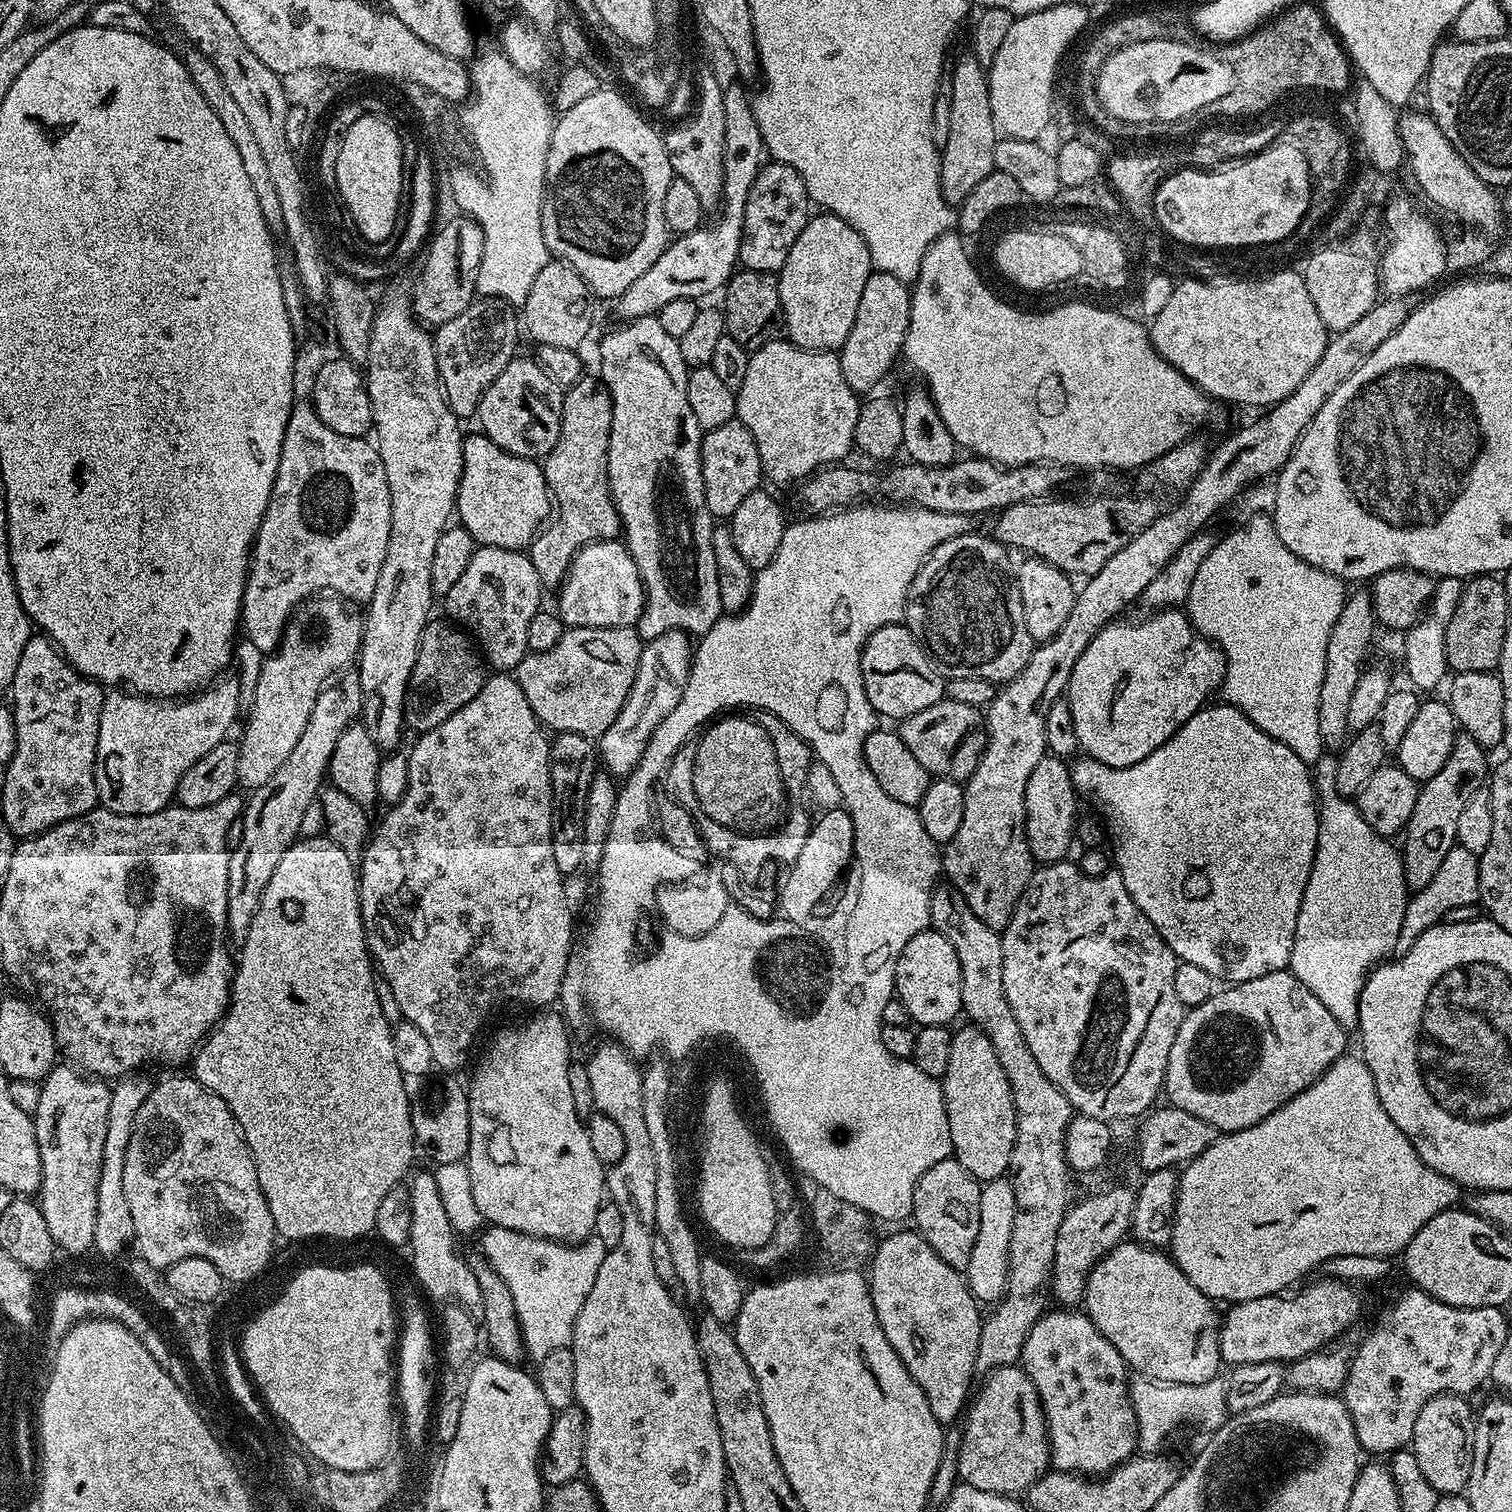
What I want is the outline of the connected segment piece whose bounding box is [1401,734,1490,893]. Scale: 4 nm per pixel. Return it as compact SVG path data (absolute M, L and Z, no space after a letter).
M1467 734L1457 735L1454 742L1454 750L1450 750L1450 758L1446 758L1442 770L1438 770L1438 774L1434 774L1434 778L1423 781L1419 785L1416 801L1414 802L1414 814L1410 814L1410 822L1402 833L1404 848L1402 844L1401 860L1403 862L1404 883L1409 888L1409 891L1413 893L1427 891L1430 882L1438 874L1438 869L1442 866L1442 861L1445 860L1446 854L1450 854L1450 850L1457 847L1458 818L1462 815L1466 802L1470 802L1472 795L1479 788L1485 787L1486 781L1489 779L1490 764L1488 768L1488 756L1489 753L1473 736Z

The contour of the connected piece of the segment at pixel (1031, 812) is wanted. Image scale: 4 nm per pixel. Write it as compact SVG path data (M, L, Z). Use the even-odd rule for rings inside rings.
M1046 754L1038 766L1034 766L1034 774L1030 774L1030 782L1026 782L1026 822L1024 833L1030 846L1030 854L1037 865L1056 864L1065 859L1074 844L1077 835L1078 817L1076 803L1078 797L1072 781L1071 767L1061 757Z

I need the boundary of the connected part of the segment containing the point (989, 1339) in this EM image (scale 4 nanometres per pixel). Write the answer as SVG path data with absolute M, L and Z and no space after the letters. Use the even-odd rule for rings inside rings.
M950 882L937 883L932 889L930 898L931 927L941 932L954 946L954 954L958 954L958 966L962 970L962 1002L963 1015L969 1016L971 1023L990 1038L994 1046L994 1054L998 1054L998 1062L1002 1062L1002 1070L1006 1070L1006 1078L1010 1082L1010 1090L1016 1107L1016 1141L1010 1158L1007 1175L1014 1186L1014 1230L1010 1230L1008 1243L1008 1281L1004 1294L996 1301L992 1312L983 1317L978 1338L978 1354L976 1355L976 1376L983 1378L989 1372L999 1368L1010 1368L1020 1364L1020 1355L1026 1346L1026 1338L1032 1327L1039 1322L1046 1311L1044 1303L1050 1300L1049 1284L1053 1277L1054 1242L1058 1242L1058 1226L1070 1207L1073 1199L1071 1188L1073 1173L1070 1171L1064 1153L1064 1132L1068 1129L1074 1109L1072 1103L1042 1074L1042 1066L1030 1054L1030 1046L1026 1046L1026 1038L1022 1038L1022 1026L1018 1026L1018 1018L1014 1018L1014 1010L1010 1010L1010 1002L1006 1002L1006 986L1002 986L1002 942L1001 933L997 929L986 926L970 906L966 906L966 898Z

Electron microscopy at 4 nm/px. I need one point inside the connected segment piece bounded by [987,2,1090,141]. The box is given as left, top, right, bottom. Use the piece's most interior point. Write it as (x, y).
(1020, 78)

